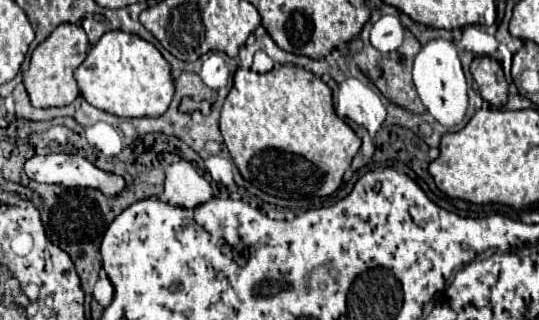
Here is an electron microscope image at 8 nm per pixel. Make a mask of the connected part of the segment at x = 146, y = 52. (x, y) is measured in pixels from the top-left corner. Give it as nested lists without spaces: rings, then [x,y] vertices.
[[[125,31],[105,33],[77,67],[75,79],[85,101],[117,117],[159,117],[167,111],[174,95],[171,67],[159,49]]]

